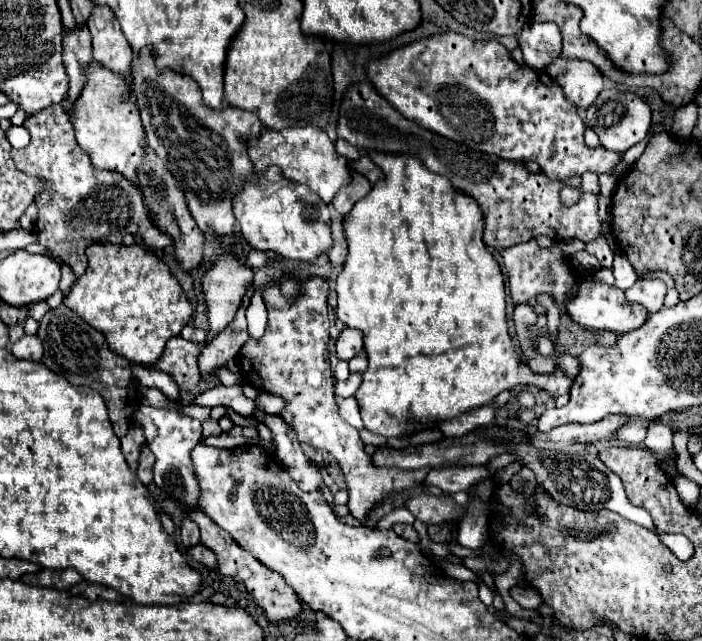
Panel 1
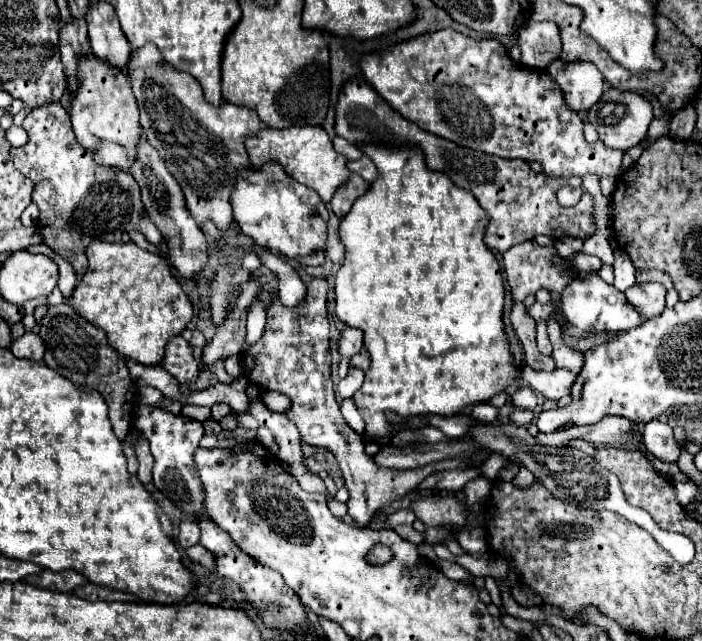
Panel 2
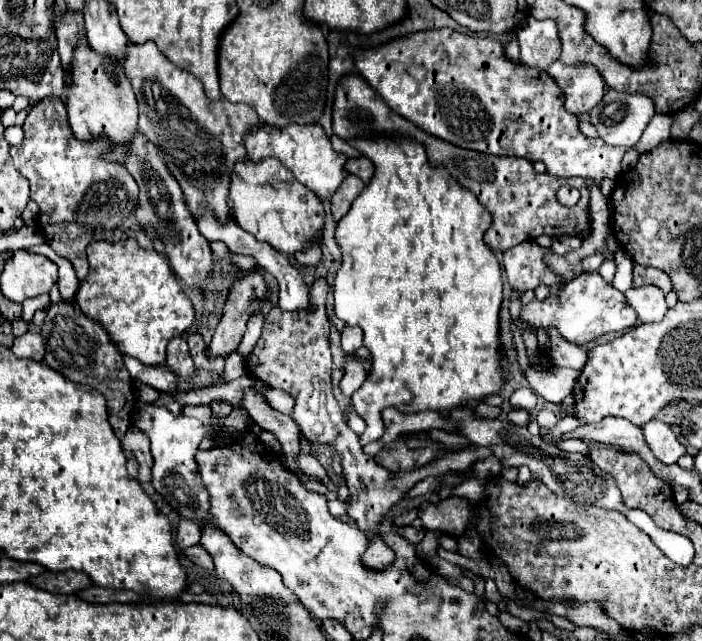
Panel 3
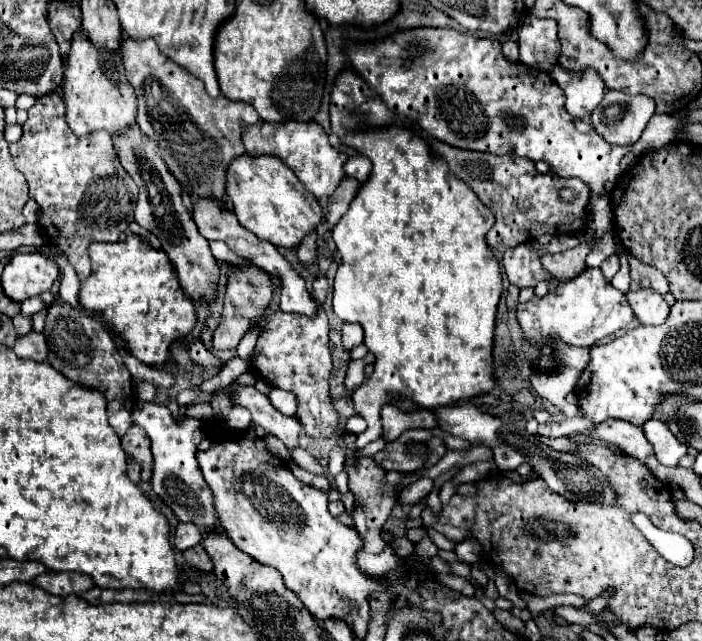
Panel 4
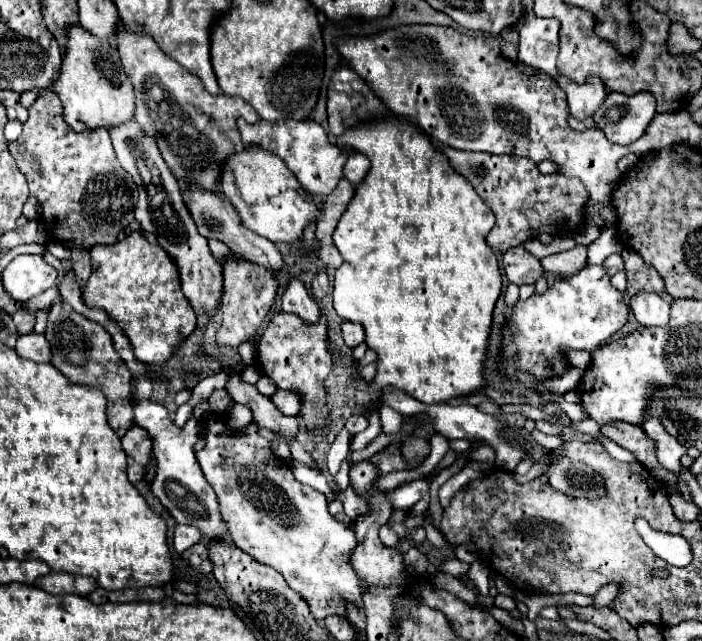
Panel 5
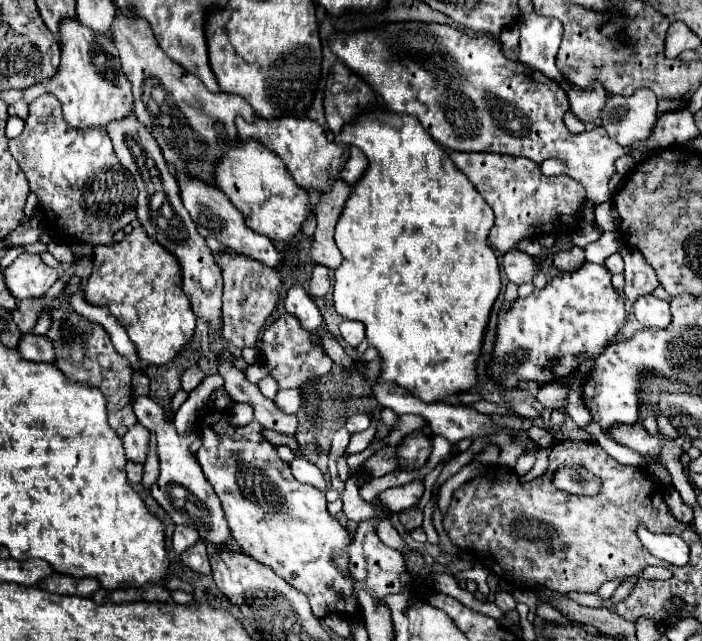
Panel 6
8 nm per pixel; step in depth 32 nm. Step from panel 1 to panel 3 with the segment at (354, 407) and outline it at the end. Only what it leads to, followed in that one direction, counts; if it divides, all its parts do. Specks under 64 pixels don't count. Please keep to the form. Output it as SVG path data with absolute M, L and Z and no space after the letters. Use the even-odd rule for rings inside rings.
M348 406L348 420L346 420L346 424L348 424L348 428L352 428L356 434L362 434L364 428L366 428L366 422L354 412L352 406Z

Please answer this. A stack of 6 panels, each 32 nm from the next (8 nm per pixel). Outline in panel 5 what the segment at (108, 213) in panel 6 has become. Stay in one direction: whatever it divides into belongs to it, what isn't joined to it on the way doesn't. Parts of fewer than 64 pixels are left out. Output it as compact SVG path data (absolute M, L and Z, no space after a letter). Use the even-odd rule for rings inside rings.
M44 92L42 96L38 96L28 112L30 116L24 122L22 134L8 144L10 154L26 176L30 184L30 194L38 198L42 206L42 216L48 218L48 222L56 222L56 230L52 230L56 240L72 250L72 270L78 282L84 284L90 276L88 248L94 244L116 242L118 232L122 232L134 220L132 208L136 204L136 184L132 182L132 176L128 176L128 172L120 168L108 130L100 128L96 132L72 132L72 128L68 128L68 124L64 122L62 104L54 92Z

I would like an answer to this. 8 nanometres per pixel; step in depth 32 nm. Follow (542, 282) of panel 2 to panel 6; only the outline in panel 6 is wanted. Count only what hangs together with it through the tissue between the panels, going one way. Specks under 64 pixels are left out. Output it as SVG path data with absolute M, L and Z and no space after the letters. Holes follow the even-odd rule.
M510 250L504 254L504 272L508 276L510 282L514 284L524 284L524 282L532 282L532 276L536 272L534 260L528 254L522 254L518 250Z

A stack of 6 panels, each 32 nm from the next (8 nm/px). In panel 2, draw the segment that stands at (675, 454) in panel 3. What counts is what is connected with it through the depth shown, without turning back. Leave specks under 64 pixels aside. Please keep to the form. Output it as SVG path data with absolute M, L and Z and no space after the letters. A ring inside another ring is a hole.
M648 422L644 426L644 446L662 462L676 462L682 448L672 438L672 430L664 422Z

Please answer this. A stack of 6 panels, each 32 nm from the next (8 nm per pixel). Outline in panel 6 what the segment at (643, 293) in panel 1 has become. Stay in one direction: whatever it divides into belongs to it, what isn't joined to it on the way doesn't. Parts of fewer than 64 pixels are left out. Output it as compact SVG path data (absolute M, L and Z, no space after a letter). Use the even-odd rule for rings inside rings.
M642 296L634 302L636 320L646 328L668 328L672 322L672 314L666 300L658 300L654 296Z

